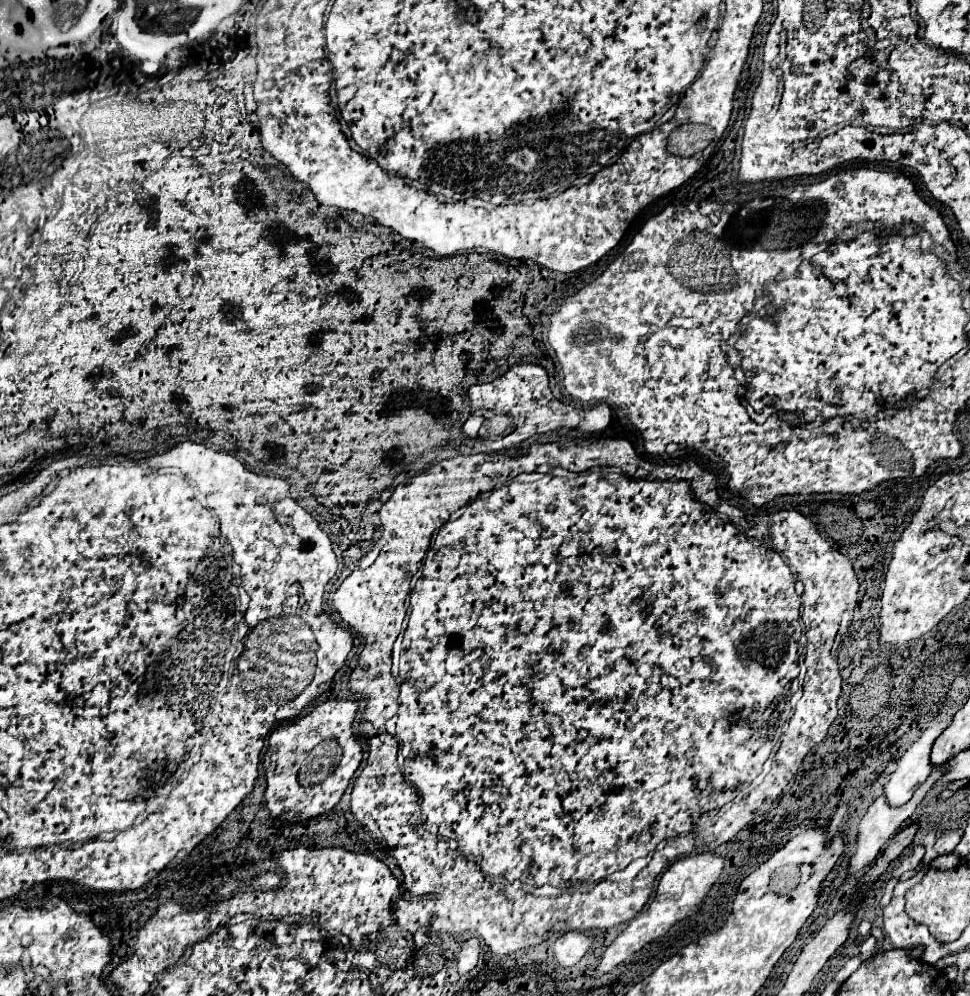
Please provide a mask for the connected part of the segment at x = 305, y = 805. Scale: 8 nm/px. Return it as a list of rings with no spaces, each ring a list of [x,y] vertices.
[[[326,700],[306,718],[270,734],[264,756],[268,780],[264,802],[274,818],[302,822],[332,810],[340,802],[362,760],[362,748],[352,734],[356,710],[358,706],[352,700]]]

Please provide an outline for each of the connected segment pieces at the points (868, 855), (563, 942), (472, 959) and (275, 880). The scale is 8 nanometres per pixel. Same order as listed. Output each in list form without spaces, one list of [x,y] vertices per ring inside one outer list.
[[[934,770],[934,772],[928,776],[928,780],[914,792],[914,796],[912,796],[906,804],[902,804],[902,806],[898,806],[898,808],[888,806],[886,800],[884,800],[884,796],[876,798],[876,800],[870,804],[868,812],[864,814],[864,818],[860,820],[860,826],[858,826],[858,840],[856,840],[856,842],[858,842],[858,848],[856,848],[854,856],[850,858],[850,864],[848,864],[848,876],[854,876],[854,874],[862,872],[864,868],[868,868],[868,866],[878,858],[878,854],[882,852],[884,844],[898,832],[898,828],[902,826],[902,822],[908,820],[908,818],[914,814],[914,810],[918,808],[918,804],[920,804],[922,798],[926,796],[926,792],[932,788],[932,784],[934,784],[940,776],[942,776],[942,772],[936,772],[936,770]]]
[[[566,932],[554,942],[554,960],[558,966],[574,966],[588,952],[592,938],[582,932]]]
[[[478,938],[466,940],[462,950],[460,950],[460,956],[458,956],[458,972],[460,974],[468,974],[478,964],[478,956],[480,956],[480,942],[478,942]]]
[[[262,874],[258,876],[256,880],[252,880],[254,886],[260,886],[262,890],[270,890],[270,888],[276,888],[280,884],[280,874]]]

